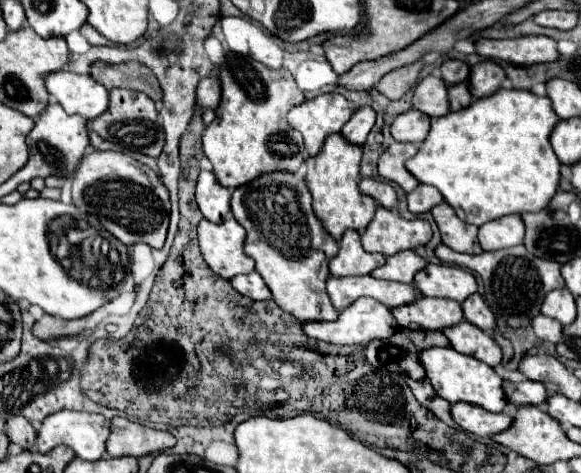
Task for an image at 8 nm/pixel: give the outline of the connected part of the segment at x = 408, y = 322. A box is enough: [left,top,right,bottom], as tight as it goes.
[393,296,463,332]

